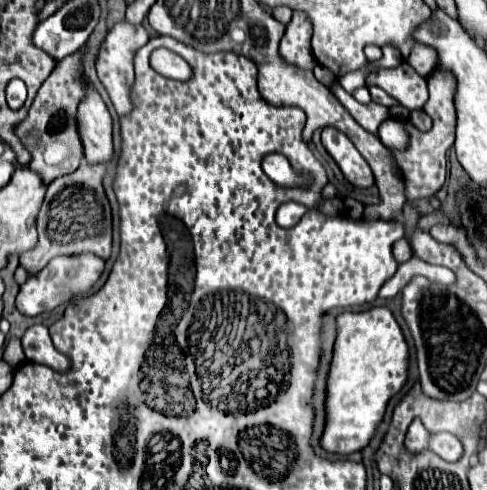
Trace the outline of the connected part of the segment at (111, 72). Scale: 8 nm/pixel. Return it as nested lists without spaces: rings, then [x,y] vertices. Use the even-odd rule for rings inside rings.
[[[122,19],[112,25],[106,39],[100,43],[100,51],[96,57],[96,73],[102,85],[106,87],[110,101],[114,103],[114,109],[118,115],[126,115],[132,109],[130,91],[134,83],[134,55],[146,41],[148,41],[148,33],[142,25],[132,25],[126,19]]]

